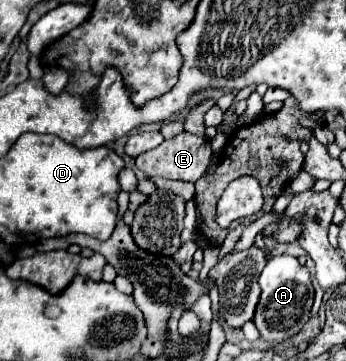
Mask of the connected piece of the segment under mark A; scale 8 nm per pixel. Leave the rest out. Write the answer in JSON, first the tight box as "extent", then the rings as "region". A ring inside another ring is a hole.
{"extent":[254,254,314,344],"region":[[[288,254],[270,256],[268,264],[264,266],[260,274],[260,288],[262,288],[262,296],[256,308],[254,324],[260,330],[262,340],[278,344],[278,342],[294,338],[308,322],[310,308],[314,302],[314,288],[310,282],[308,268],[302,266],[298,258],[288,256]]]}

